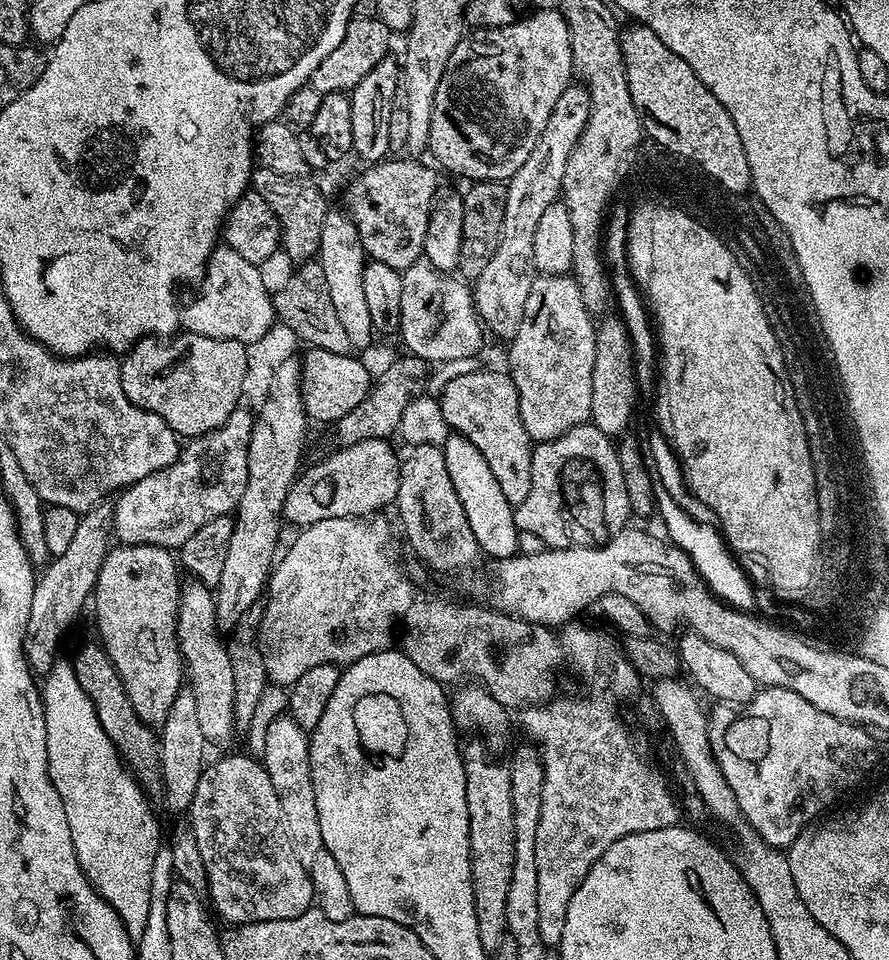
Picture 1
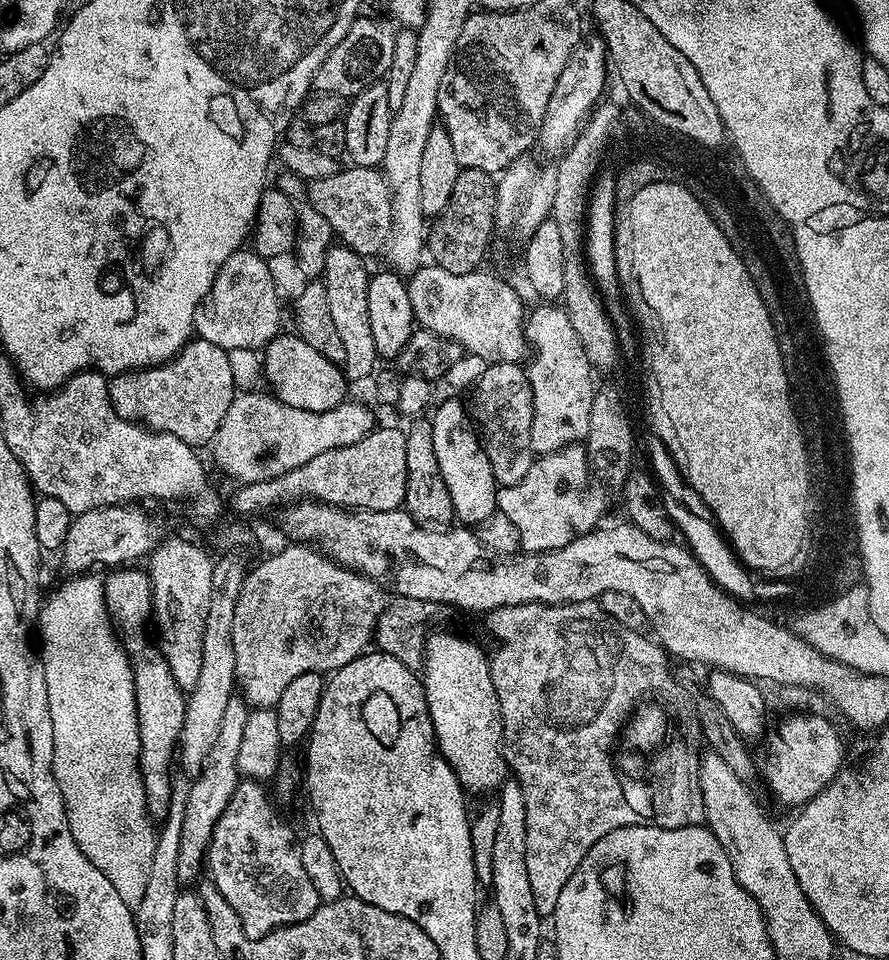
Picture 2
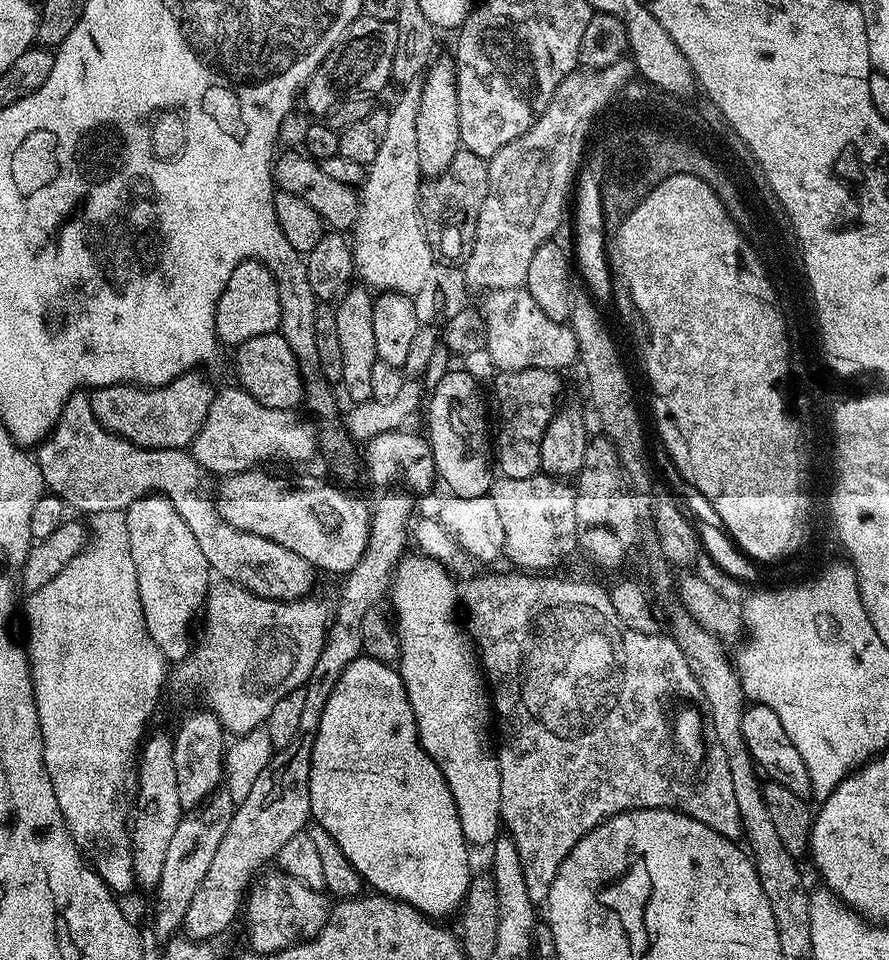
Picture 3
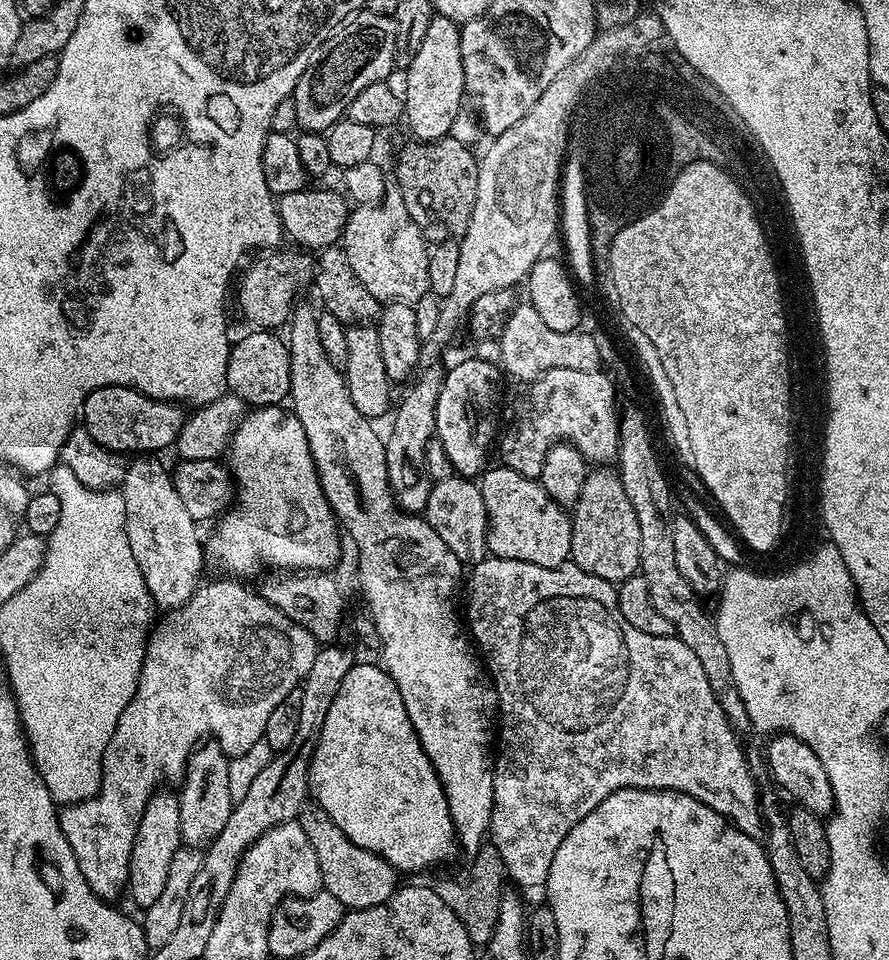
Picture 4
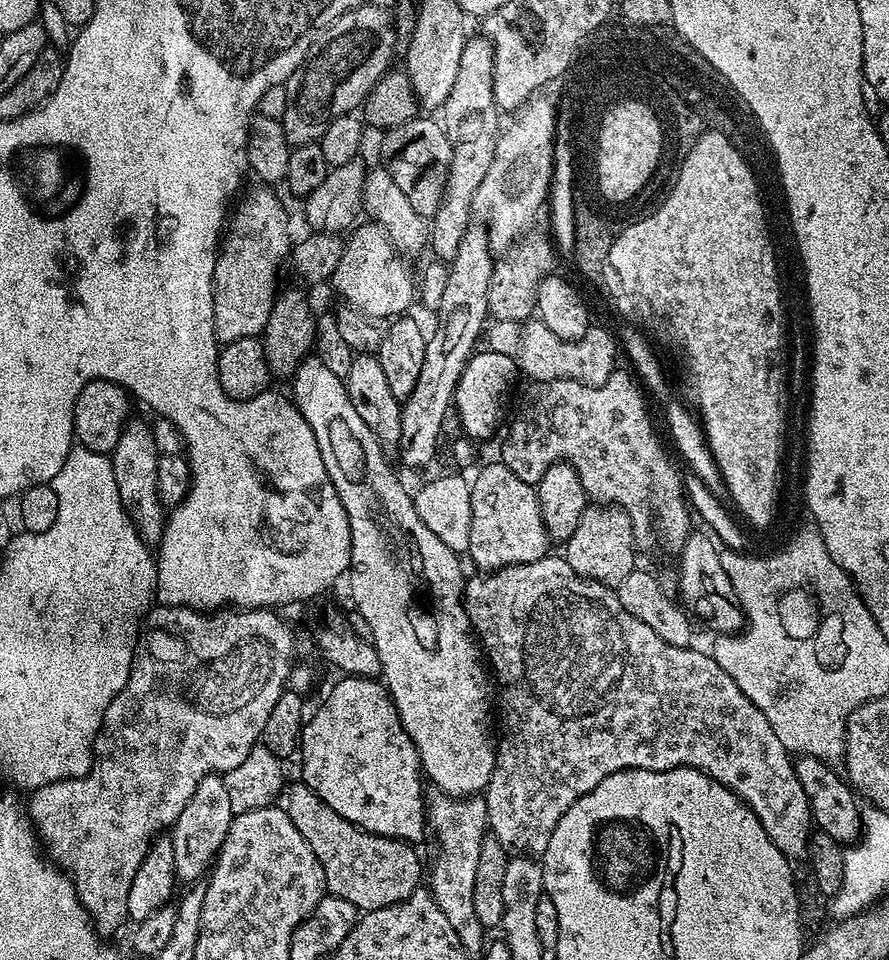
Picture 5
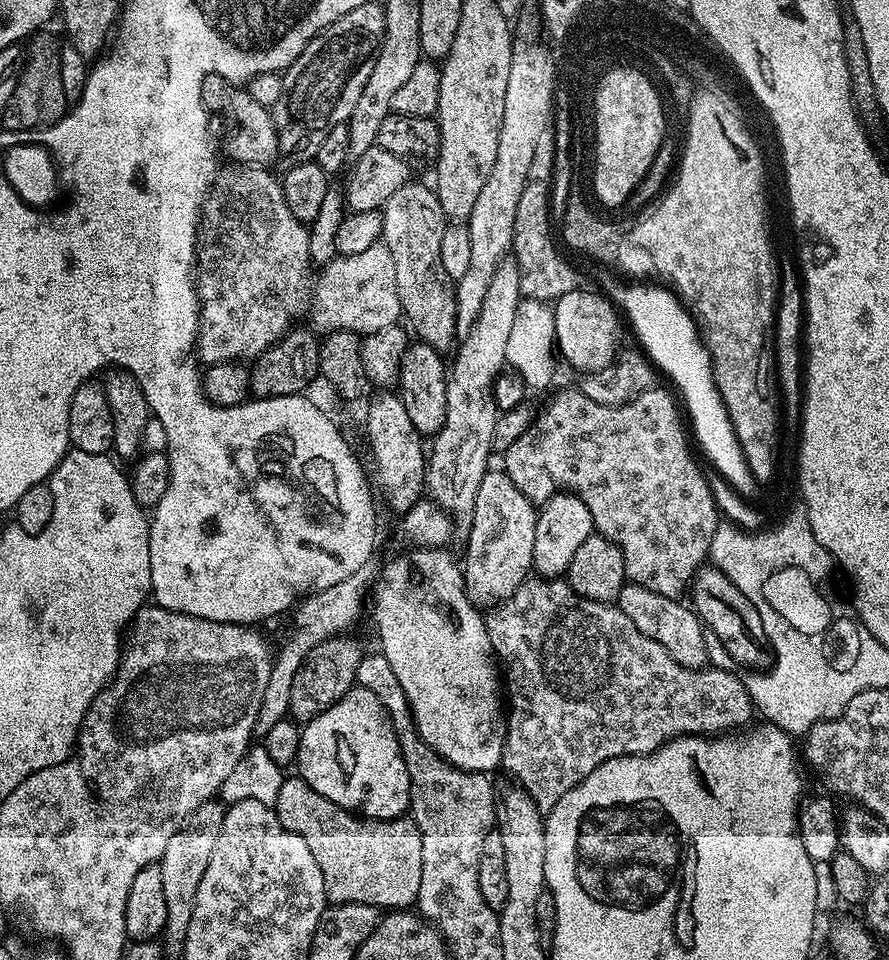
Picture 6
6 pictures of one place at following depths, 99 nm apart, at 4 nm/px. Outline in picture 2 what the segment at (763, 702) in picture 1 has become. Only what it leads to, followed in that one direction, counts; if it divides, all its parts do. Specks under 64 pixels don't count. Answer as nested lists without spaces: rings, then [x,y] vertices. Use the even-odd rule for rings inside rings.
[[[788,716],[770,736],[767,737],[768,757],[762,760],[762,776],[768,779],[768,788],[776,795],[777,802],[791,810],[809,804],[845,767],[844,740],[839,730],[824,716]]]

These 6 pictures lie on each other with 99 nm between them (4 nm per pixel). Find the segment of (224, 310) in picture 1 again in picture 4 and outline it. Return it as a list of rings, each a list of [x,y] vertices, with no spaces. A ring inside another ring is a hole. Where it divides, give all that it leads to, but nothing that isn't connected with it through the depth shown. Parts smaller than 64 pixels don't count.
[[[272,250],[261,260],[256,260],[244,272],[244,277],[239,280],[234,288],[234,296],[236,292],[236,304],[240,307],[240,312],[249,320],[251,327],[256,330],[276,330],[279,329],[279,324],[287,325],[289,323],[292,309],[297,303],[300,288],[309,287],[310,281],[314,276],[314,260],[307,251],[292,250],[296,252],[284,252],[285,250]]]

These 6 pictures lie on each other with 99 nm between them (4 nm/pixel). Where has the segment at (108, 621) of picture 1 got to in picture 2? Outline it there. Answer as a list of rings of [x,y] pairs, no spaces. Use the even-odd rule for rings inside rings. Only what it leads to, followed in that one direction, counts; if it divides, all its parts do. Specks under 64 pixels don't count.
[[[120,566],[106,576],[104,597],[108,603],[108,615],[112,617],[119,635],[122,637],[124,651],[132,663],[134,678],[134,698],[138,714],[138,738],[140,739],[140,773],[142,786],[146,790],[146,806],[154,818],[167,814],[171,798],[174,761],[178,756],[180,735],[186,718],[187,706],[185,689],[174,682],[170,666],[155,643],[148,641],[144,631],[149,631],[152,620],[152,583],[147,571],[140,572],[136,566]]]

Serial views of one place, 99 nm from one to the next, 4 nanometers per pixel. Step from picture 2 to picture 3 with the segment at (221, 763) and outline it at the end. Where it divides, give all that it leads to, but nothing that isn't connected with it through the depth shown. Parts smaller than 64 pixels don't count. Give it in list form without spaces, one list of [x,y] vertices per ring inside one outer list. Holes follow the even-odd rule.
[[[217,790],[199,806],[185,811],[184,817],[178,822],[178,830],[174,830],[170,847],[166,850],[162,878],[154,889],[156,909],[152,912],[152,924],[156,927],[157,934],[164,936],[163,938],[175,937],[183,929],[186,910],[190,907],[202,878],[206,878],[210,862],[214,862],[218,842],[222,842],[222,834],[226,834],[226,826],[233,811],[230,794],[225,790]]]

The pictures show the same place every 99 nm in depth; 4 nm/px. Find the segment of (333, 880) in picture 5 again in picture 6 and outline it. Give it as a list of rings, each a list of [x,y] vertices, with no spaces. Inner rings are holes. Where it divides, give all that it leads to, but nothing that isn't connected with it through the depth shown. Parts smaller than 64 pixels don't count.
[[[289,775],[281,784],[274,805],[278,822],[298,834],[310,846],[310,854],[318,862],[324,879],[324,895],[332,904],[373,904],[381,910],[404,910],[415,905],[418,886],[422,886],[422,834],[411,815],[393,820],[370,820],[357,813],[347,812],[342,806],[322,798],[299,776]]]

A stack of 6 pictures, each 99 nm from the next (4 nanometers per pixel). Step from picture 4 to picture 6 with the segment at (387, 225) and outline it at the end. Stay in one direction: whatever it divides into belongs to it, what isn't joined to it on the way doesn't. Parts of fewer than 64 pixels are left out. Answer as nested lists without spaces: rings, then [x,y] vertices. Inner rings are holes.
[[[383,242],[367,247],[362,254],[337,255],[323,266],[312,292],[311,323],[317,329],[367,334],[391,328],[401,319],[394,258]]]

